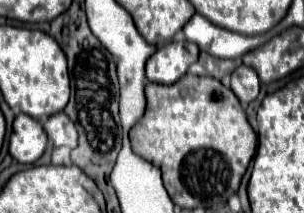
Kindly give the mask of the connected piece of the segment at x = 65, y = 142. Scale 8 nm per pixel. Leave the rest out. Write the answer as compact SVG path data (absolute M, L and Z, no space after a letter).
M65 113L51 115L43 127L45 127L45 133L53 141L55 147L73 149L77 145L77 129L75 129L73 121Z

